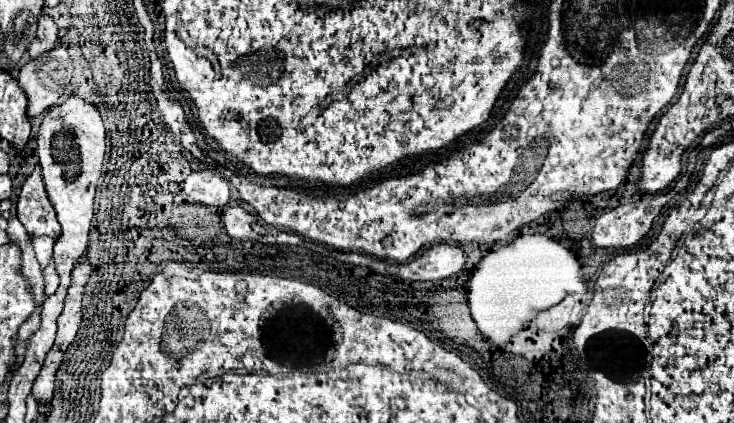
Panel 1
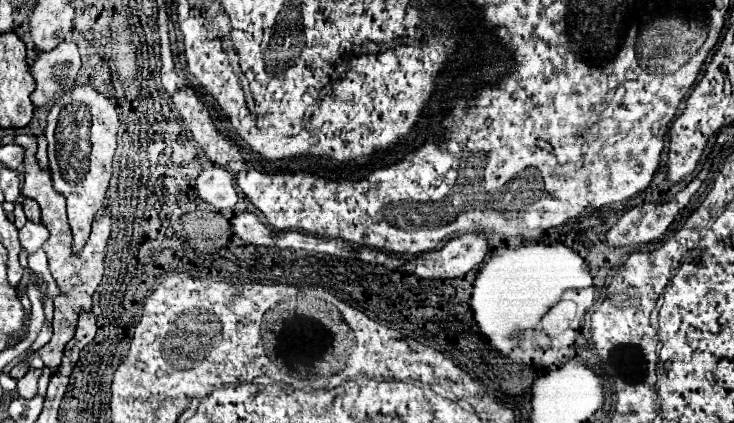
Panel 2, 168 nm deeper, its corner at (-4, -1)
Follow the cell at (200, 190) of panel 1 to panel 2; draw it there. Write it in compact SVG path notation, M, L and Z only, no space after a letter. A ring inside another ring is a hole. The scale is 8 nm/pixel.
M208 168L198 176L198 194L204 202L216 206L218 210L234 208L238 202L238 194L234 188L234 178L228 170Z

